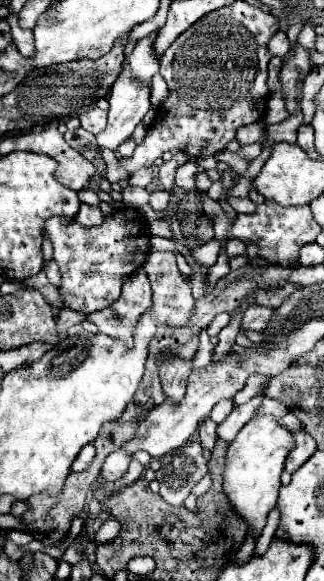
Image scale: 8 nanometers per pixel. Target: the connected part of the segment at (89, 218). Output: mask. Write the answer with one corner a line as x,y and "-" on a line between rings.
81,204
81,210
75,216
75,222
79,222
81,226
89,226
89,228
103,224
103,220
105,220
103,212
99,208
93,208
87,204

